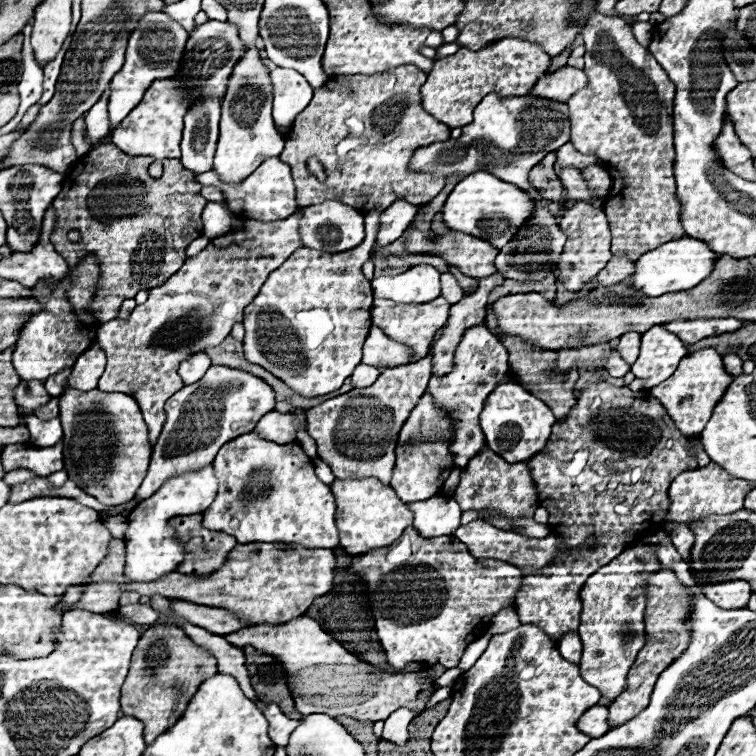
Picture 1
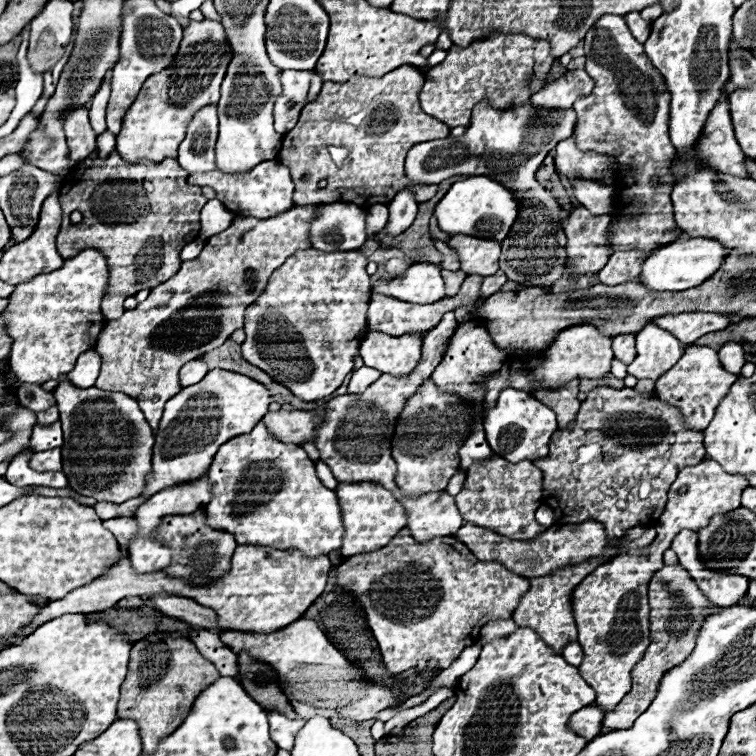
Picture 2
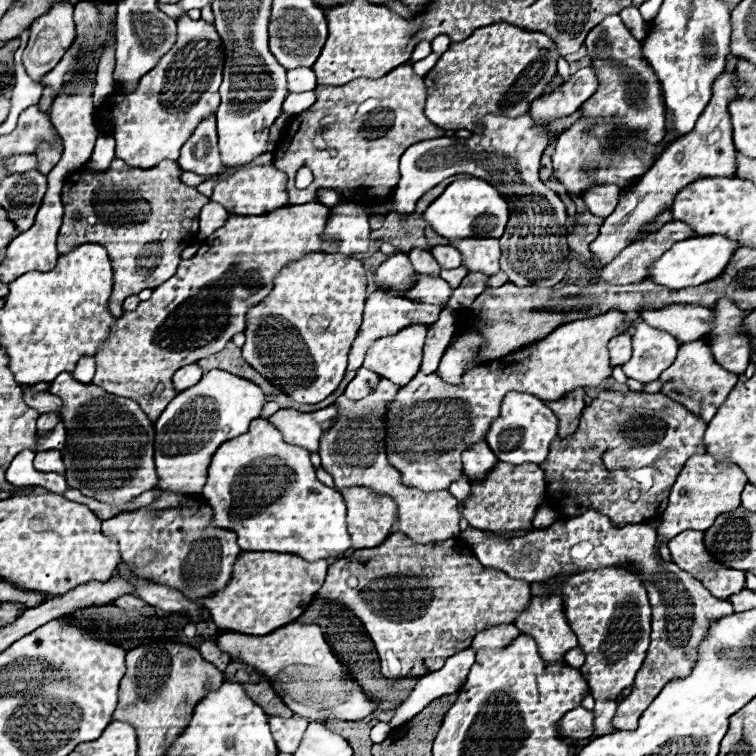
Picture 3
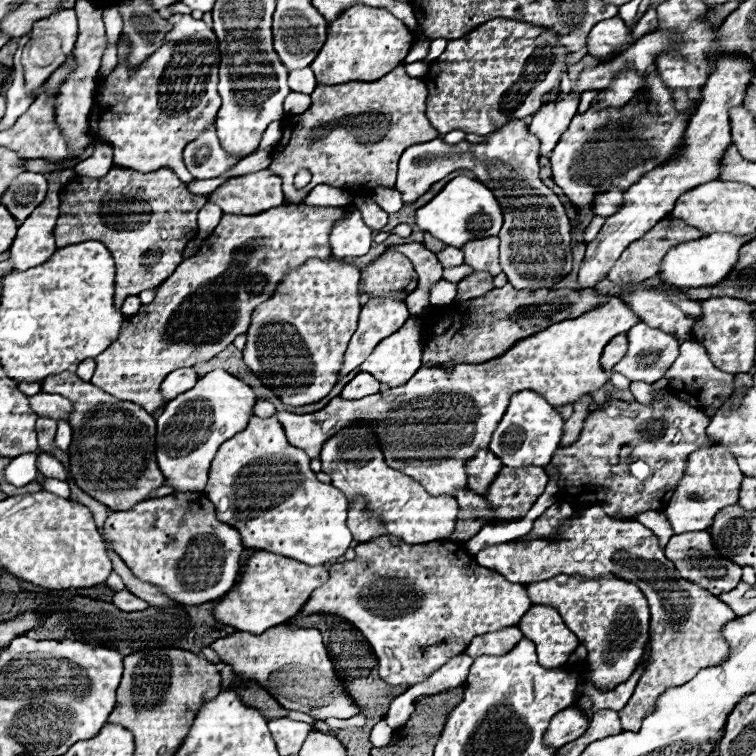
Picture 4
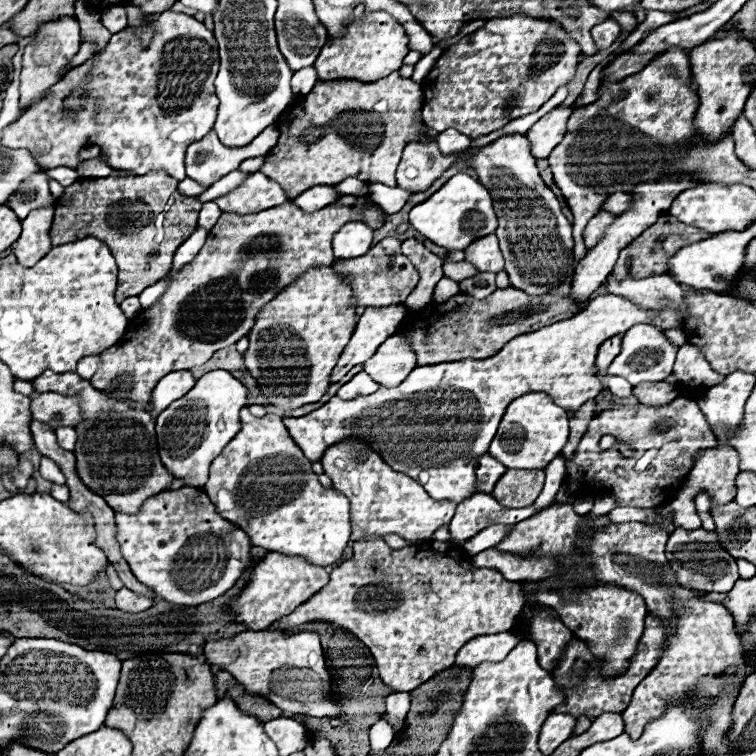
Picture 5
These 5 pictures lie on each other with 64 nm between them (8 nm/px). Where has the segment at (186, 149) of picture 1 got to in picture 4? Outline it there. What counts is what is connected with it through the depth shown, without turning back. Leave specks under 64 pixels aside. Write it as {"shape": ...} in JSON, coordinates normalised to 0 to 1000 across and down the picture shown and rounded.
{"shape":[[[275,167],[265,183],[243,196],[243,217],[259,237],[279,237],[302,228],[320,206],[304,206],[296,201],[286,183],[283,167]]]}

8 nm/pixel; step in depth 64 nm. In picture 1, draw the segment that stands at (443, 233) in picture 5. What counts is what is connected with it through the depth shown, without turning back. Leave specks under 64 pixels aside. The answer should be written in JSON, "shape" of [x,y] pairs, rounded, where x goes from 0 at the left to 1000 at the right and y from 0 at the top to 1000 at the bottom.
{"shape":[[[627,228],[608,238],[585,272],[585,294],[593,299],[593,304],[646,317],[656,328],[664,328],[672,317],[677,317],[683,302],[693,296],[701,283],[704,265],[698,262],[698,257],[688,254],[688,249],[677,243],[667,243],[661,235],[646,228]]]}

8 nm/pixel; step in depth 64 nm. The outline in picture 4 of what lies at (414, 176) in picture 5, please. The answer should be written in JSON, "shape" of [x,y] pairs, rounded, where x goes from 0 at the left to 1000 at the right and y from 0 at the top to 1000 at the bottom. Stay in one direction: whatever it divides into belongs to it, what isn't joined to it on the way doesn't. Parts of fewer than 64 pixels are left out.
{"shape":[[[693,159],[667,164],[651,175],[640,190],[608,188],[603,196],[593,196],[582,183],[574,183],[534,198],[526,217],[524,249],[532,254],[534,270],[542,270],[598,225],[624,225],[630,235],[653,254],[667,283],[659,315],[661,349],[672,373],[685,384],[733,381],[757,357],[757,296],[749,288],[738,259],[720,246],[712,233],[712,196],[714,188],[709,188],[709,180],[698,177]]]}

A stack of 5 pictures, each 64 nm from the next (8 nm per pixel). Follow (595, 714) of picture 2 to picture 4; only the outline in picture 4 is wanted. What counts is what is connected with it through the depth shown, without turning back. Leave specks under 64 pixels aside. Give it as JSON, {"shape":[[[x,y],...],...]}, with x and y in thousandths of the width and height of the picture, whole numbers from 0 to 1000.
{"shape":[[[749,937],[728,952],[725,966],[720,971],[720,984],[728,989],[741,989],[751,979],[762,979],[762,974],[772,971],[775,960],[778,960],[778,947],[770,939]]]}

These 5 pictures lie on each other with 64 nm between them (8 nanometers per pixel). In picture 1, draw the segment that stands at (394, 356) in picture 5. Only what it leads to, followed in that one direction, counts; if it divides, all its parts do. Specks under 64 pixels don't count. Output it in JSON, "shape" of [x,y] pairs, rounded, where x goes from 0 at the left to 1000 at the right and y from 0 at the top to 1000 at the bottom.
{"shape":[[[497,431],[489,434],[489,442],[487,442],[487,447],[481,452],[481,463],[479,463],[481,481],[508,489],[508,487],[526,487],[526,484],[545,481],[545,474],[548,474],[548,466],[537,455],[513,447]]]}

